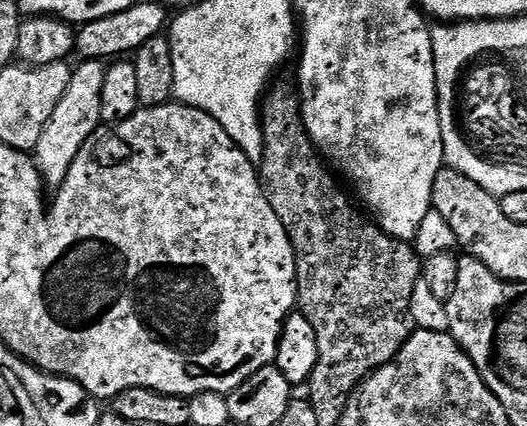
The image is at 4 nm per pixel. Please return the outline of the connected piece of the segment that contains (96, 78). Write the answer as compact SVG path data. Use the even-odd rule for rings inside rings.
M83 60L74 67L69 88L57 104L41 140L37 140L33 157L48 187L57 188L65 180L79 149L89 140L89 136L101 126L101 88L107 76L107 66L99 60Z

